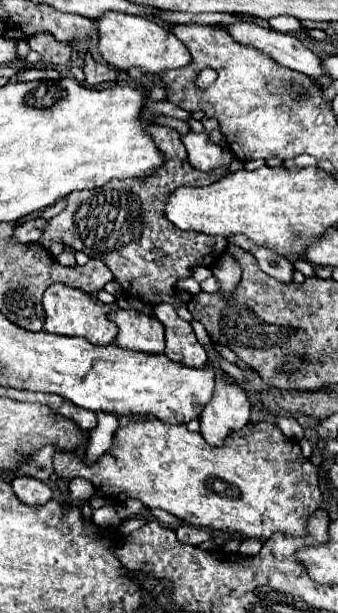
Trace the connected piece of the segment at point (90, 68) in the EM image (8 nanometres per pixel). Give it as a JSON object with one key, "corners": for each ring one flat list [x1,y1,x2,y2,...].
{"corners":[[92,57,86,59,84,75,86,75,86,85,90,85,90,87,98,85,98,83,104,83,104,81,114,81,116,79,116,71,112,67,96,63]]}

